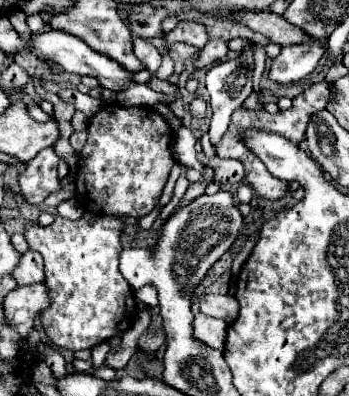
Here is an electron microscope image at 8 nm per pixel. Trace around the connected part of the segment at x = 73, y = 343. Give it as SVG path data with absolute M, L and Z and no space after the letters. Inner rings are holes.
M116 215L96 217L94 223L56 217L52 225L30 225L24 233L28 247L38 251L44 259L44 283L50 307L42 311L40 321L50 343L56 347L70 351L92 349L102 341L126 333L134 323L136 301L130 285L118 271L122 227L124 223Z

